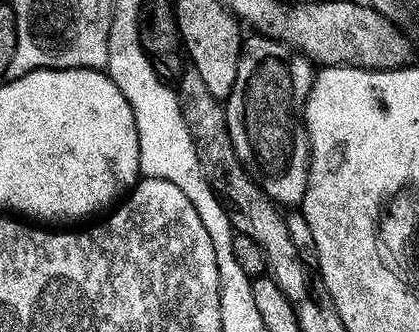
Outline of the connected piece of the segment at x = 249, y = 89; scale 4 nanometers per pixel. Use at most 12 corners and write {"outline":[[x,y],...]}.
{"outline":[[251,34],[225,100],[267,164],[269,199],[302,205],[311,149],[303,103],[316,69]]}

